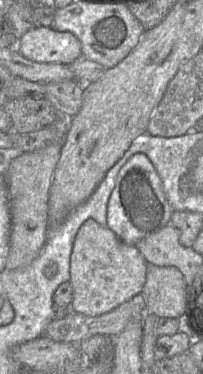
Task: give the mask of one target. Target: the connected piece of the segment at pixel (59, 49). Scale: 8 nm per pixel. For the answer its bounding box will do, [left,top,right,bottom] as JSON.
[16,26,82,65]

